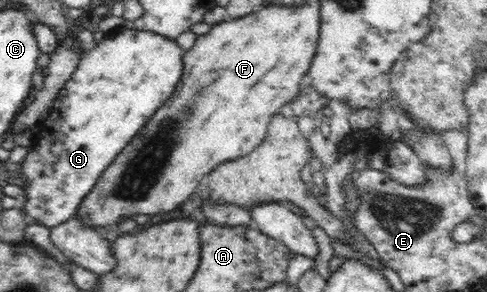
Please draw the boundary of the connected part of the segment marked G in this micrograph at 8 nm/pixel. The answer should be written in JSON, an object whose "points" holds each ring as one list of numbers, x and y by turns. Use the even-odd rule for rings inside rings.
{"points":[[119,28,117,32,106,35,97,44,87,46,81,53,80,62,65,82,62,90,51,106,47,118,42,121,50,136,40,138,40,158,36,158,36,148,29,150,22,162,22,178,26,190,24,212,32,220,44,224,48,229,61,225,78,210,82,199,90,194,106,168,114,162,122,148,144,128,148,118,164,105,172,96,183,73,183,54,185,52,176,42,159,34,145,30]]}

